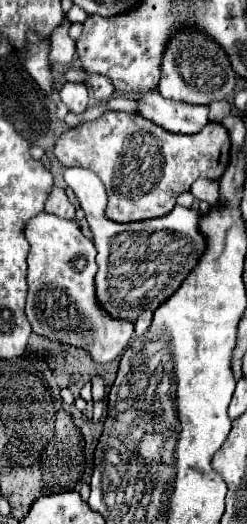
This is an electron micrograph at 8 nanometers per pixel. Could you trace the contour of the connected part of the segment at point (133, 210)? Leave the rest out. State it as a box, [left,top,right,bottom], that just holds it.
[53,112,229,222]

